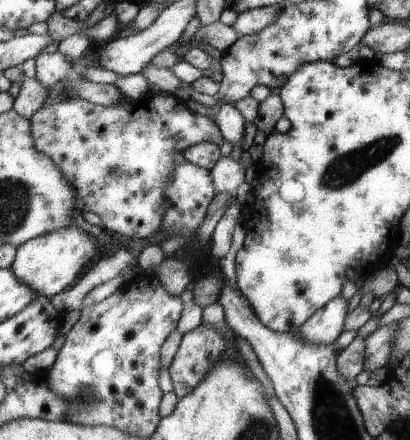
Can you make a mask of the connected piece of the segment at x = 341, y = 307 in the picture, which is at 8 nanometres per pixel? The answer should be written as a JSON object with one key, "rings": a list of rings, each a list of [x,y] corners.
{"rings":[[[338,295],[324,307],[319,308],[302,326],[294,332],[312,344],[334,343],[336,338],[344,331],[347,320],[348,302]]]}

